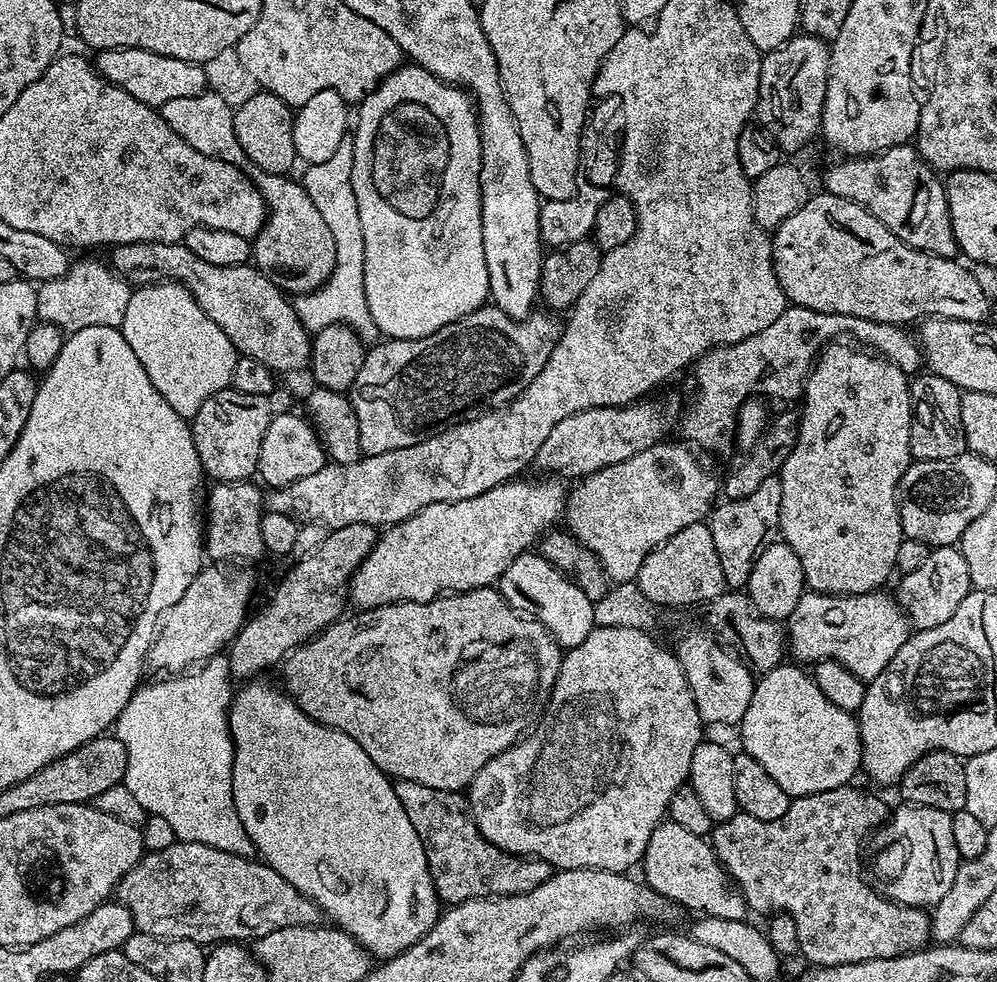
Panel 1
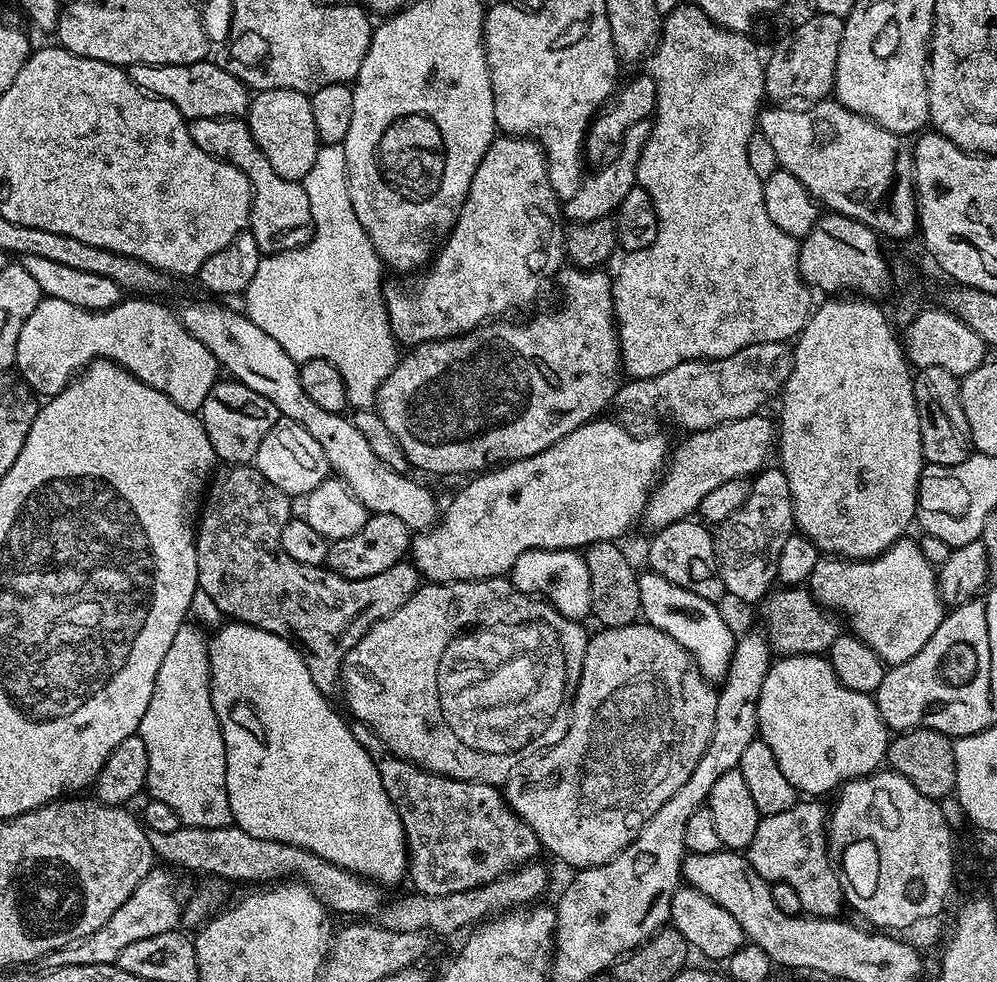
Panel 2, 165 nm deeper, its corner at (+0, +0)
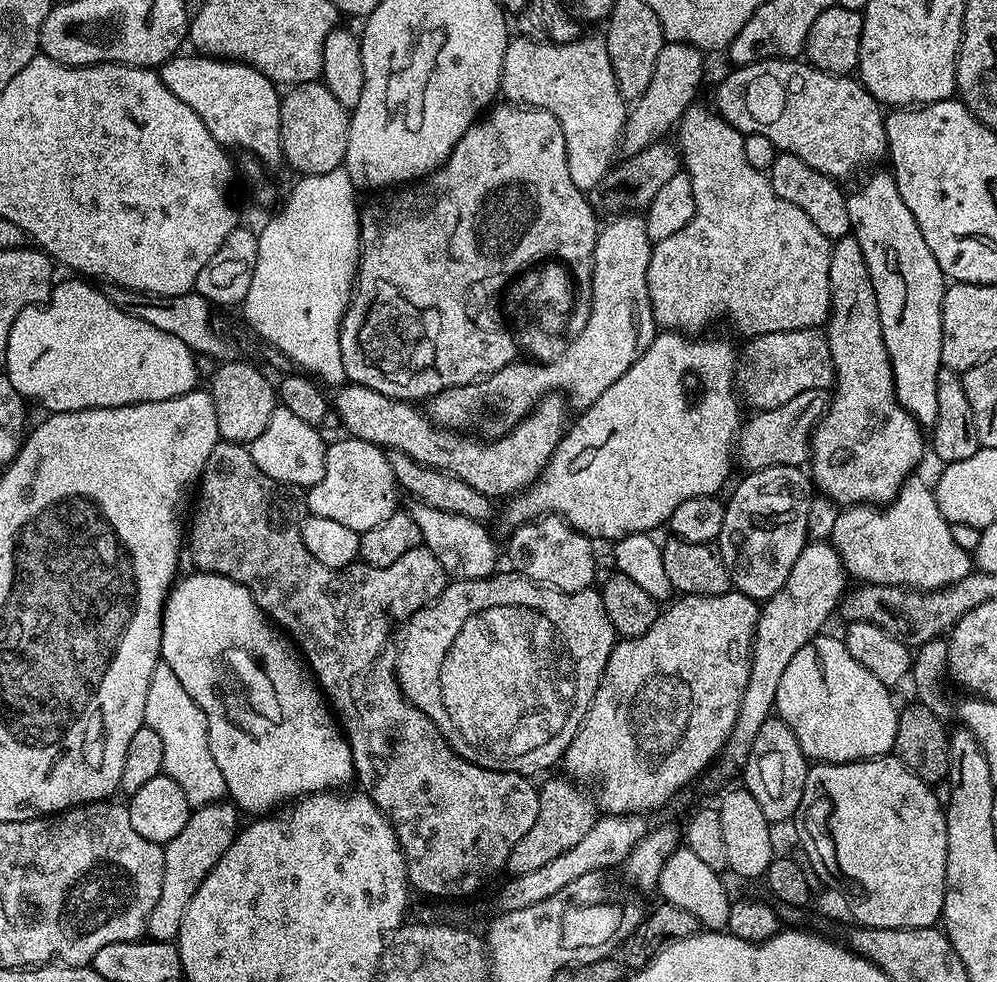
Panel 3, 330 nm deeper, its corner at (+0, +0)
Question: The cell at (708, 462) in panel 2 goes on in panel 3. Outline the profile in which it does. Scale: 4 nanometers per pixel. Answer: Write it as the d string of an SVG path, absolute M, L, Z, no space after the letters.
M811 388L798 398L790 398L790 402L782 402L777 408L765 408L752 414L752 417L743 421L738 433L738 439L734 445L738 453L738 460L745 464L745 469L759 470L761 468L772 468L775 464L785 464L788 468L800 468L809 463L812 454L812 433L816 431L816 425L820 417L826 411L826 396L819 388Z

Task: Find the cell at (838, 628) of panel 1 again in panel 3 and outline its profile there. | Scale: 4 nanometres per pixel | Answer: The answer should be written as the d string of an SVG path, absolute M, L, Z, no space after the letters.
M916 479L905 480L895 500L883 506L873 506L865 502L837 511L830 543L840 555L844 571L851 579L853 576L860 580L856 582L864 584L898 584L901 588L931 590L957 584L973 571L973 557L954 542L952 525L938 510L933 489L929 485L927 488L922 481Z

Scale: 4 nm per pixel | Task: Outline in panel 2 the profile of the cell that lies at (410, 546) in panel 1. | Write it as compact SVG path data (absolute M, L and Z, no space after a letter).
M604 419L589 420L538 454L469 479L469 484L449 502L445 512L443 509L436 523L429 530L413 535L410 560L421 577L438 584L449 584L451 580L488 580L491 576L511 573L518 554L526 554L526 550L583 550L594 542L619 541L620 535L643 517L648 495L666 467L670 444L660 436L631 436L622 425Z

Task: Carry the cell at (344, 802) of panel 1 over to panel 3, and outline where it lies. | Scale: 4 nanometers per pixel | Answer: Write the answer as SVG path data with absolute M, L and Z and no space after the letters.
M193 571L193 576L177 579L168 593L168 603L164 606L164 621L162 622L162 642L160 643L160 658L163 663L174 670L178 682L186 689L186 694L198 702L202 714L206 714L208 723L208 741L210 754L214 754L214 762L218 762L218 770L222 770L222 778L226 778L226 790L231 803L235 804L241 813L256 812L252 814L268 814L297 798L313 795L317 792L326 792L339 789L343 780L351 781L352 751L344 738L344 733L320 687L316 683L311 671L306 667L301 653L294 647L293 641L256 605L250 590L246 586L236 584L230 578L220 576L217 572Z

